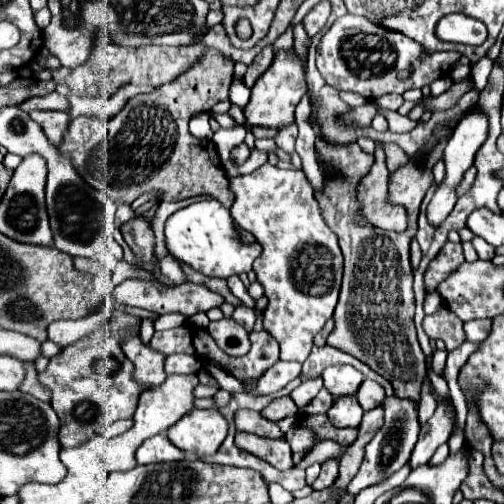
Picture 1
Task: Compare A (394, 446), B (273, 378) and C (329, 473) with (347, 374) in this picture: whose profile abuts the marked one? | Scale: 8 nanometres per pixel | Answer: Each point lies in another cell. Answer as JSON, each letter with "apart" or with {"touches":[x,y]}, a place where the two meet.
{"A":"apart","B":"apart","C":"apart"}

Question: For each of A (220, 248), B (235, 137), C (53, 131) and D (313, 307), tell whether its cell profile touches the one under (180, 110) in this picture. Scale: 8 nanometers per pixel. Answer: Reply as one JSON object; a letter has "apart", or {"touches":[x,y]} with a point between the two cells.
{"A":{"touches":[219,202]},"B":{"touches":[216,151]},"C":{"touches":[66,132]},"D":{"touches":[231,192]}}

